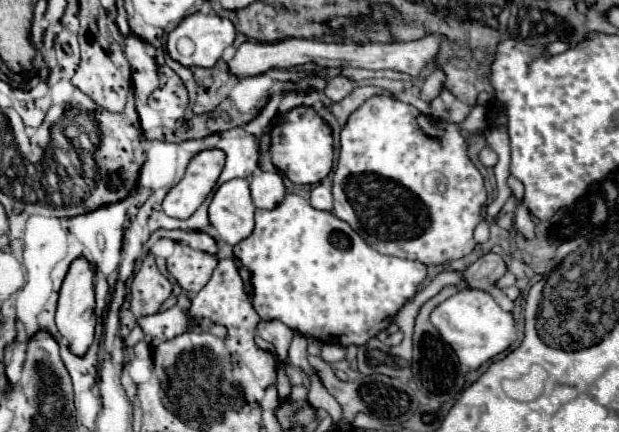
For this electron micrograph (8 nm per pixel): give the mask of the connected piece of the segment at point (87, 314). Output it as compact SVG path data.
M78 257L72 261L68 275L62 283L60 289L60 299L58 299L58 311L56 311L56 325L62 337L70 341L70 351L76 355L84 355L94 339L94 327L96 327L96 317L94 317L94 269L92 265Z

